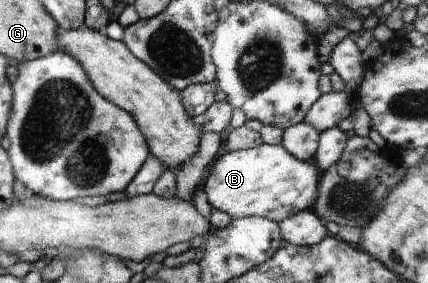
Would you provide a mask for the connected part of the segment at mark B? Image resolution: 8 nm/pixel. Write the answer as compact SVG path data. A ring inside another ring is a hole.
M263 143L260 147L224 153L211 170L204 183L208 201L212 208L226 212L231 218L260 216L280 223L312 207L314 181L319 189L318 171L312 161L296 159L285 147L276 144Z

